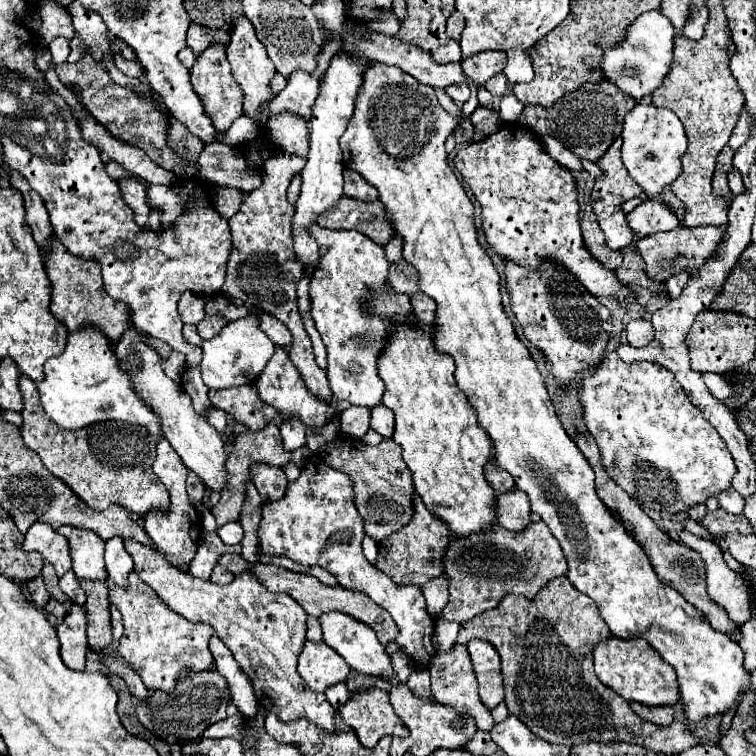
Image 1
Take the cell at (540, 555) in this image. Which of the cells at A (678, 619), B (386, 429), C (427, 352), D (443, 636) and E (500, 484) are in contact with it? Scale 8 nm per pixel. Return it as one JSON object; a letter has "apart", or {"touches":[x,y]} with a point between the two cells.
{"A":{"touches":[558,543]},"B":"apart","C":{"touches":[473,533]},"D":{"touches":[449,621]},"E":"apart"}

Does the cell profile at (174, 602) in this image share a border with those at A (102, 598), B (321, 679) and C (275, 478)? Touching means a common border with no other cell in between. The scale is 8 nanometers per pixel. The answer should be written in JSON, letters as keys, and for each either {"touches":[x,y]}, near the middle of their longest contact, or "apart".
{"A":"apart","B":{"touches":[301,677]},"C":"apart"}

